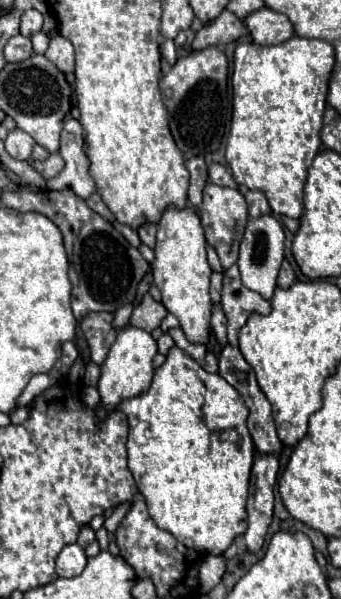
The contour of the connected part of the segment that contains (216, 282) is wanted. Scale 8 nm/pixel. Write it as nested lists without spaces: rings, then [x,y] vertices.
[[[212,272],[212,282],[210,282],[212,302],[220,302],[220,290],[222,290],[222,272]]]

